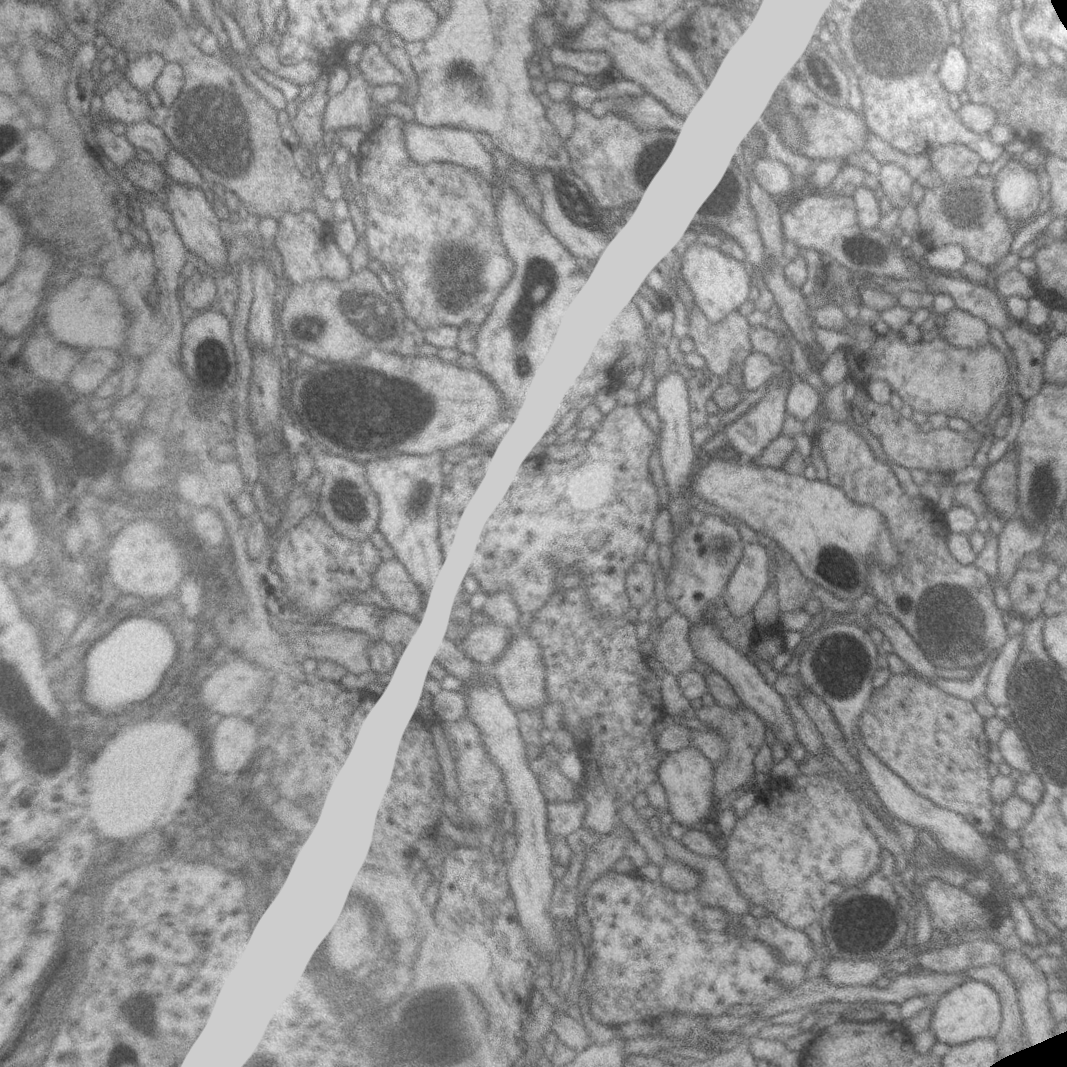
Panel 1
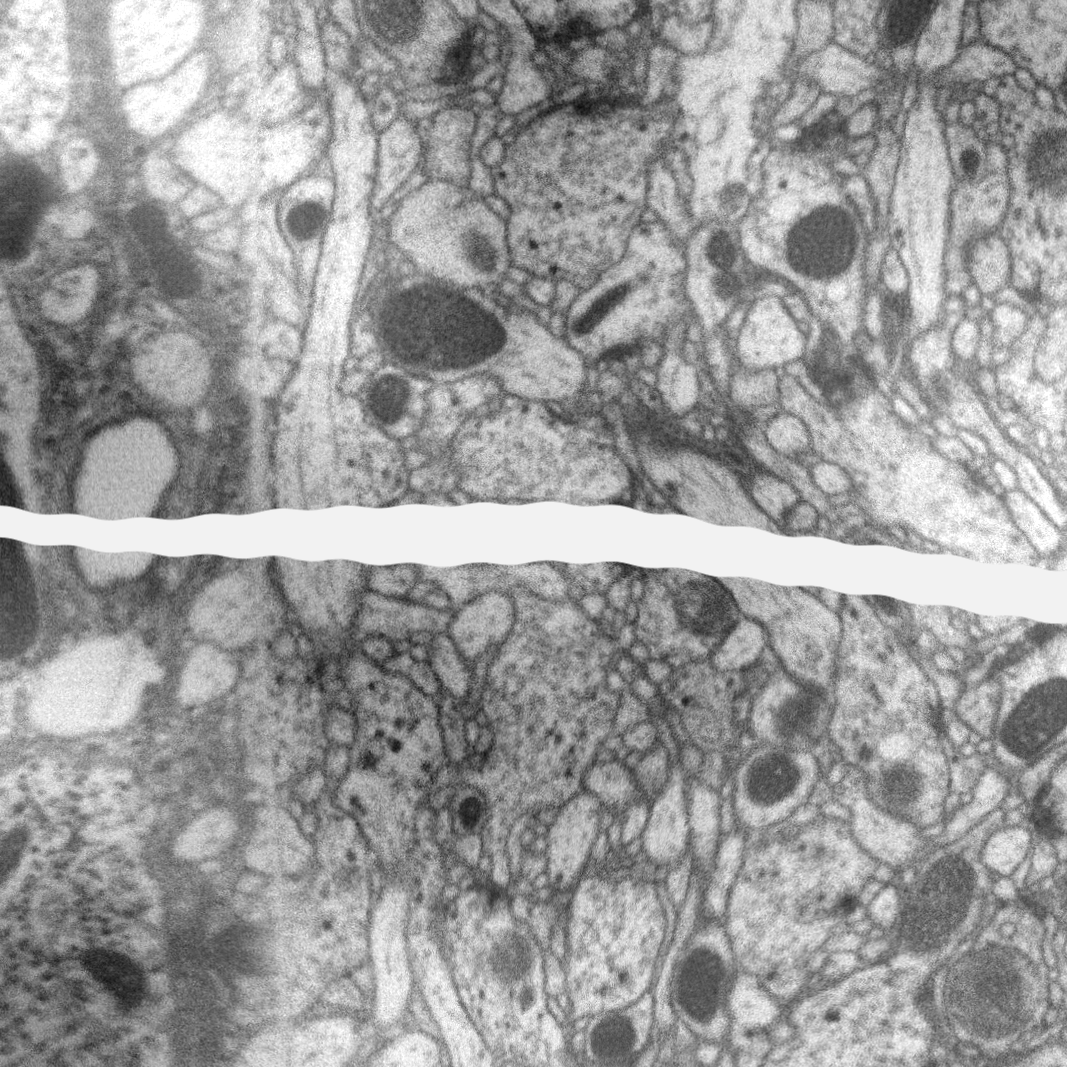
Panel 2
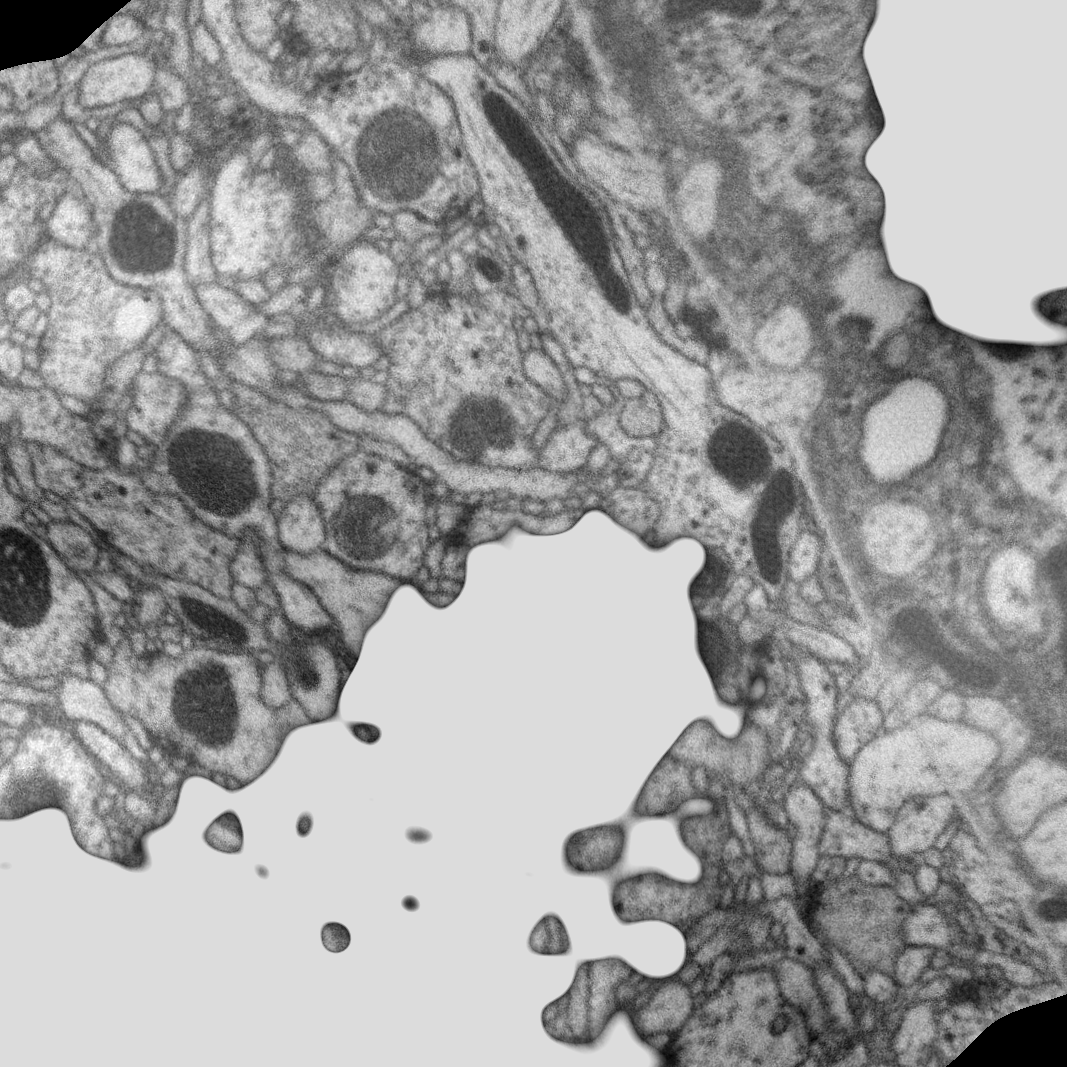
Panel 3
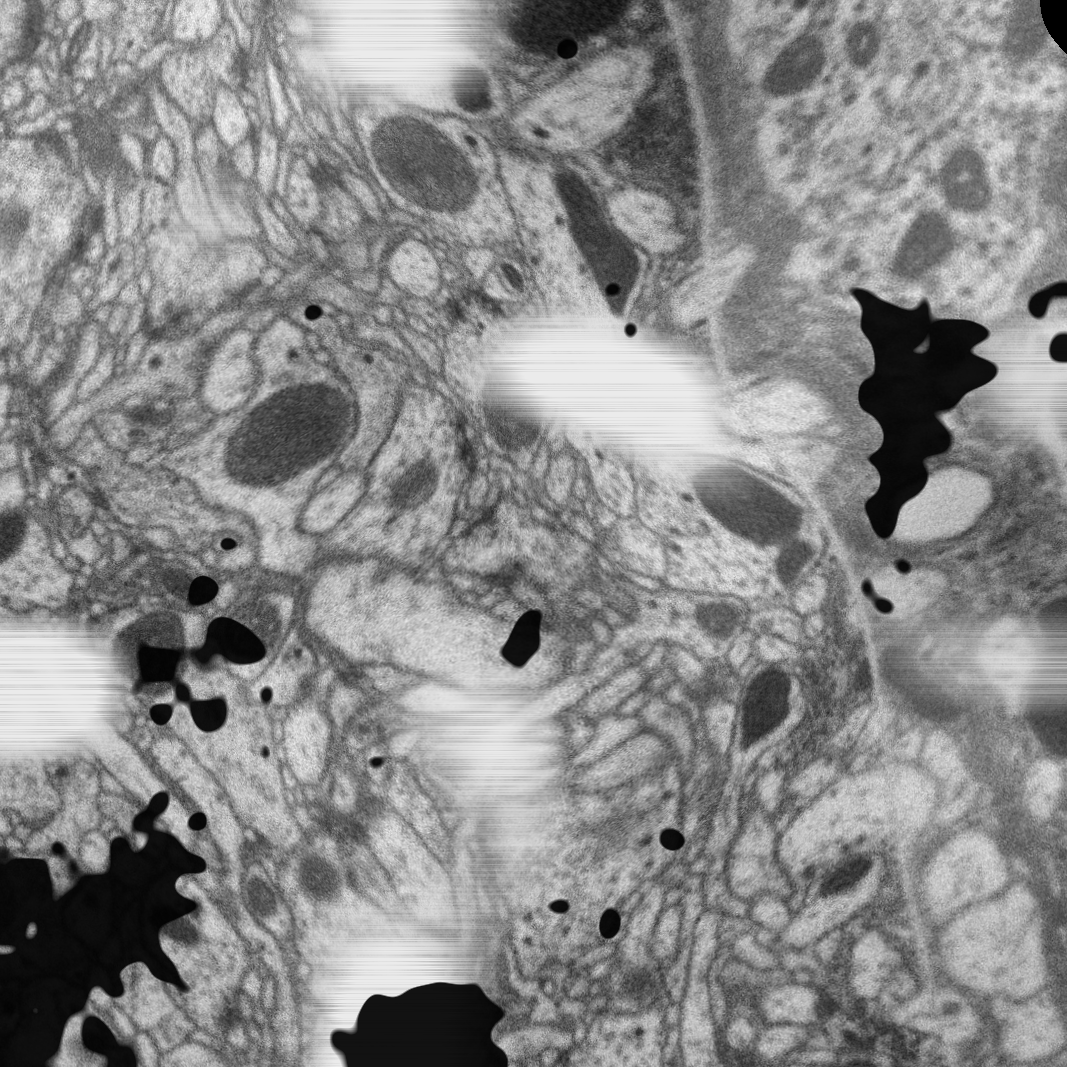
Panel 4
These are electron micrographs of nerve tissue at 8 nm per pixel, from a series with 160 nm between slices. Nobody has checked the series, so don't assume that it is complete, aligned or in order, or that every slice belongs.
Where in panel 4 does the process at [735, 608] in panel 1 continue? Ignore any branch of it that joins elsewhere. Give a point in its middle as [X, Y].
[329, 504]

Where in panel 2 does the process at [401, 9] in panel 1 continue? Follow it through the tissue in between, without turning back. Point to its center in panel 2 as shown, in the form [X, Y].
[689, 39]

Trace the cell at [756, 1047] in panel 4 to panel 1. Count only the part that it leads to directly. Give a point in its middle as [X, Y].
[170, 84]

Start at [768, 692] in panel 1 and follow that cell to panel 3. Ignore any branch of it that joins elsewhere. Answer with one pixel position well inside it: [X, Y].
[233, 316]

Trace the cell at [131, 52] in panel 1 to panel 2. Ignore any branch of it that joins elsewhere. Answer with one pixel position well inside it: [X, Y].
[399, 0]

